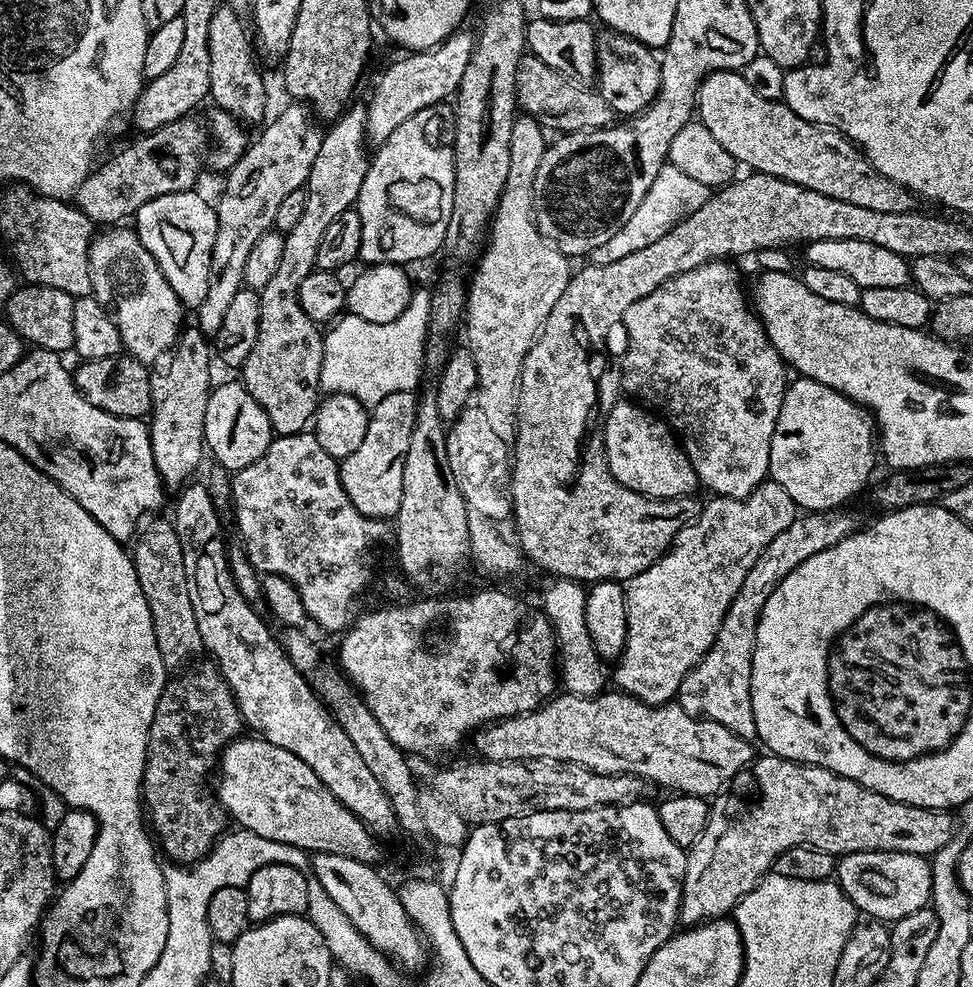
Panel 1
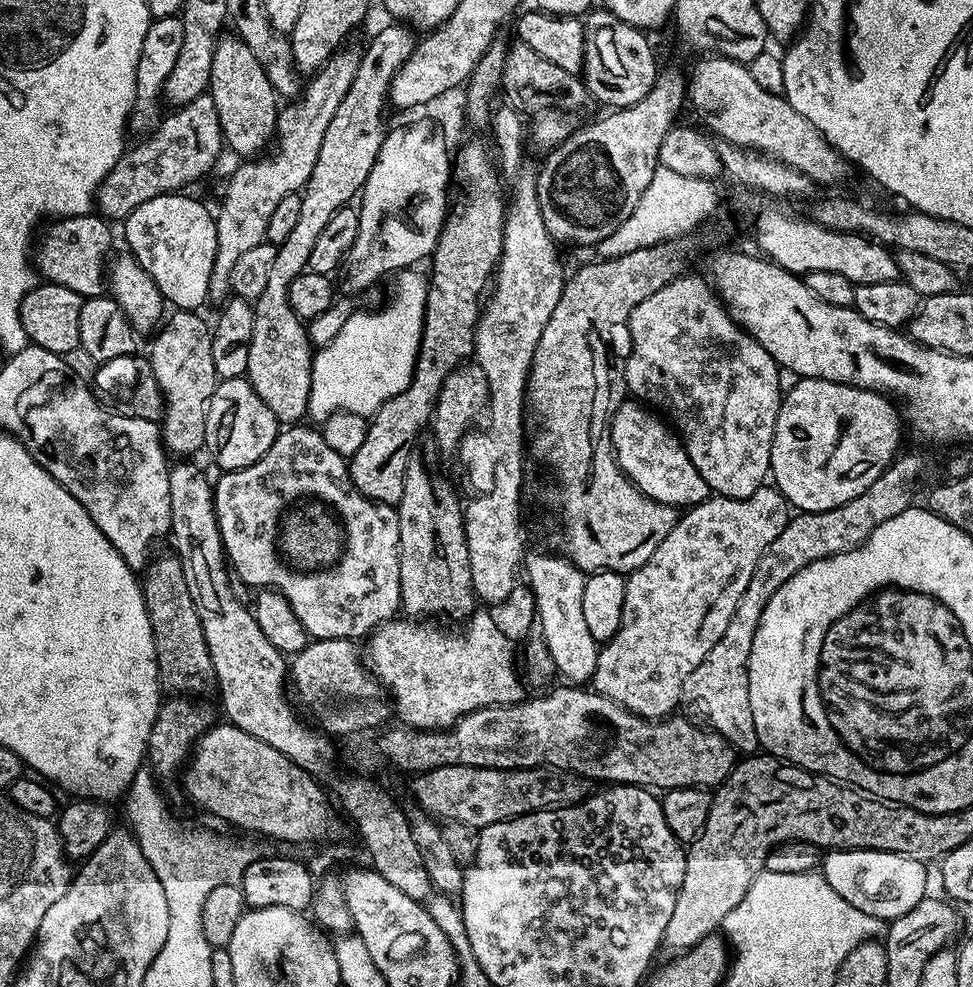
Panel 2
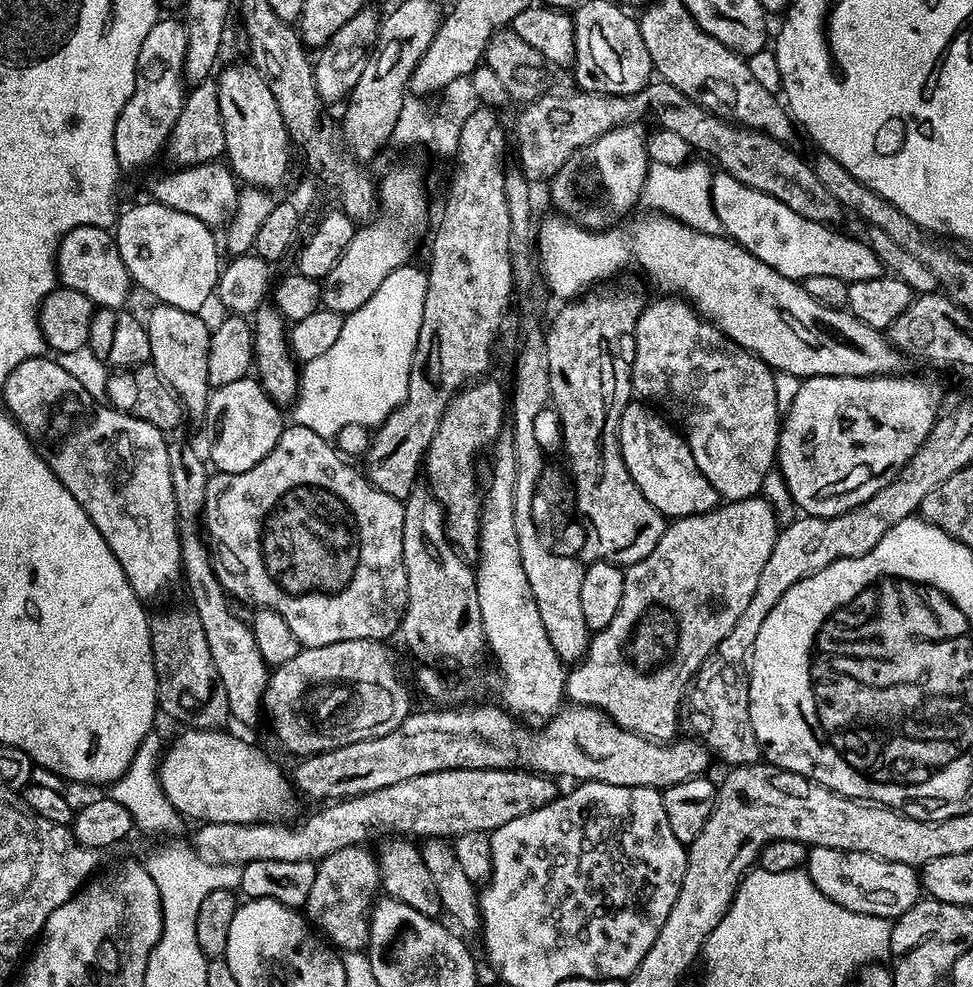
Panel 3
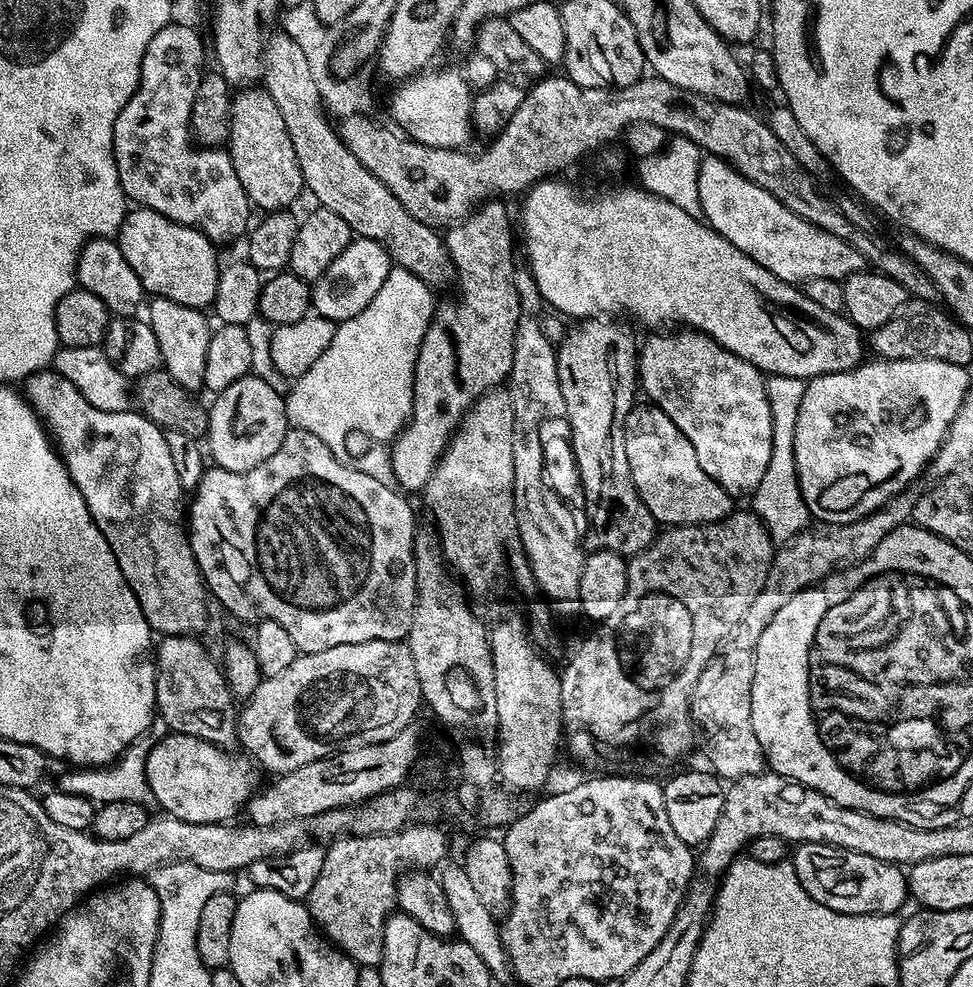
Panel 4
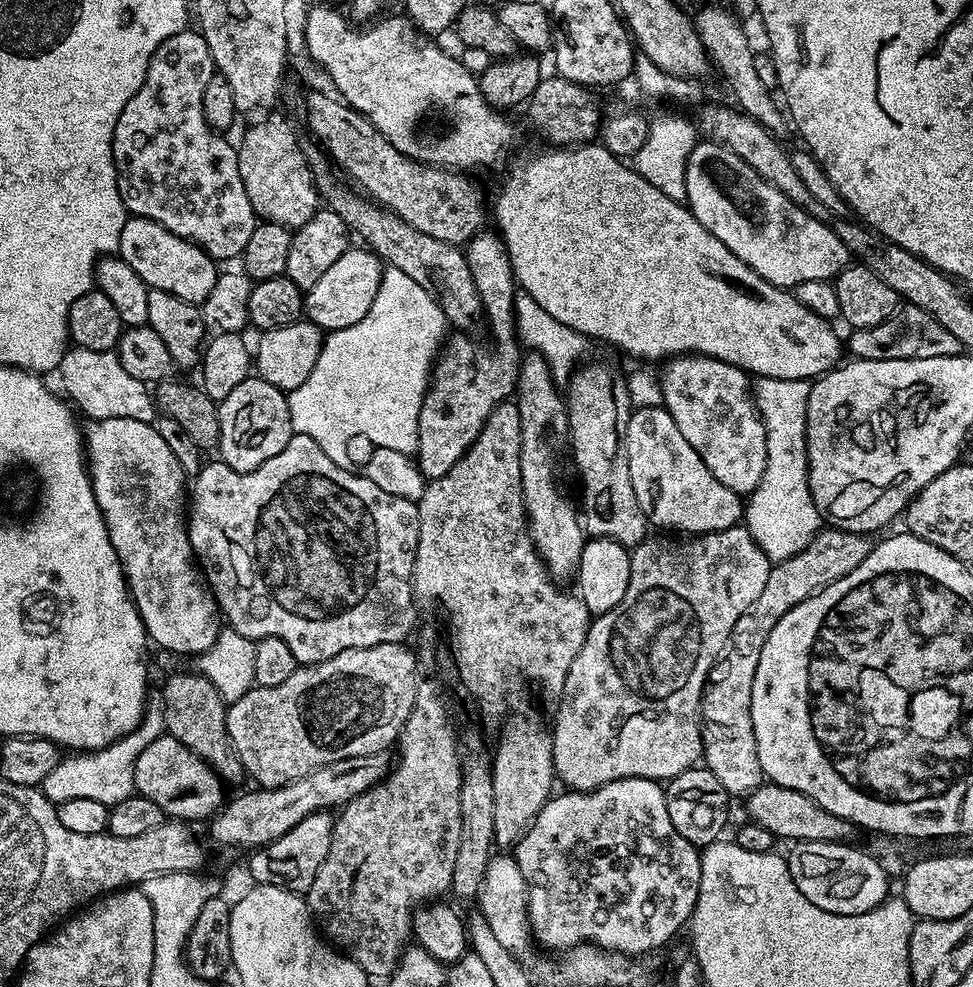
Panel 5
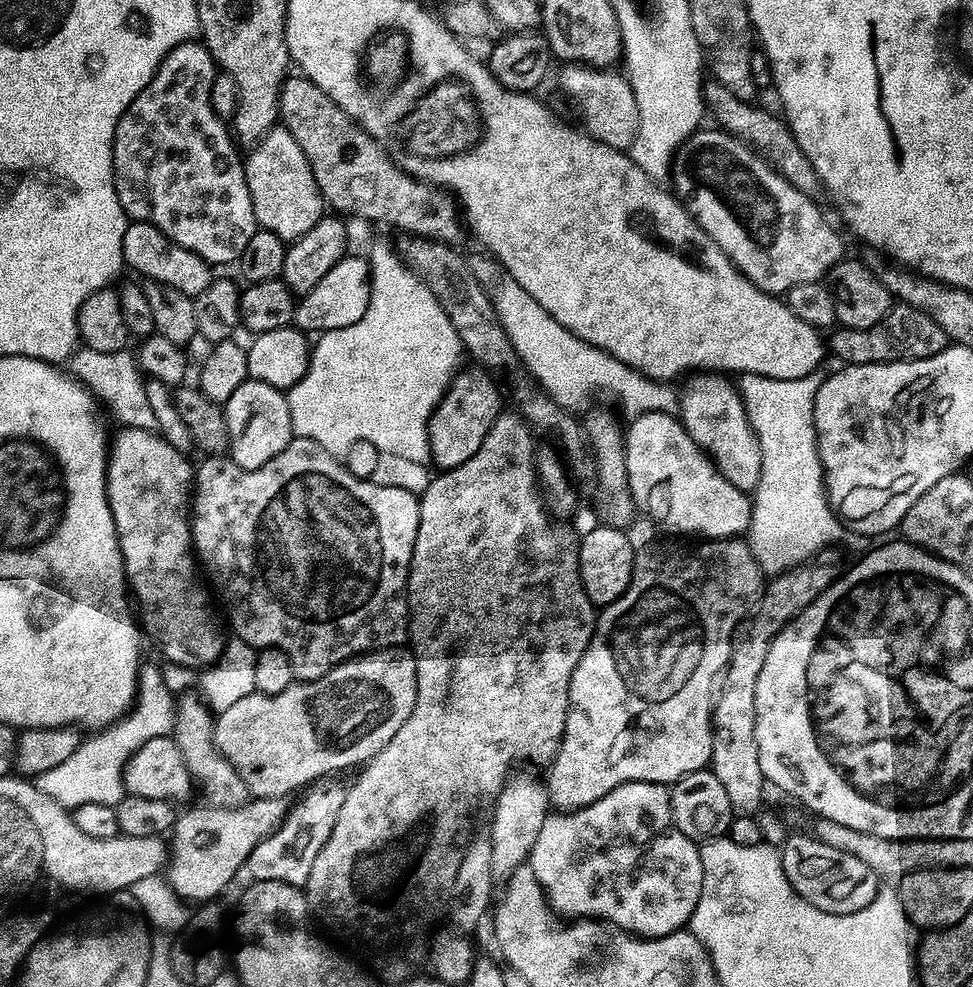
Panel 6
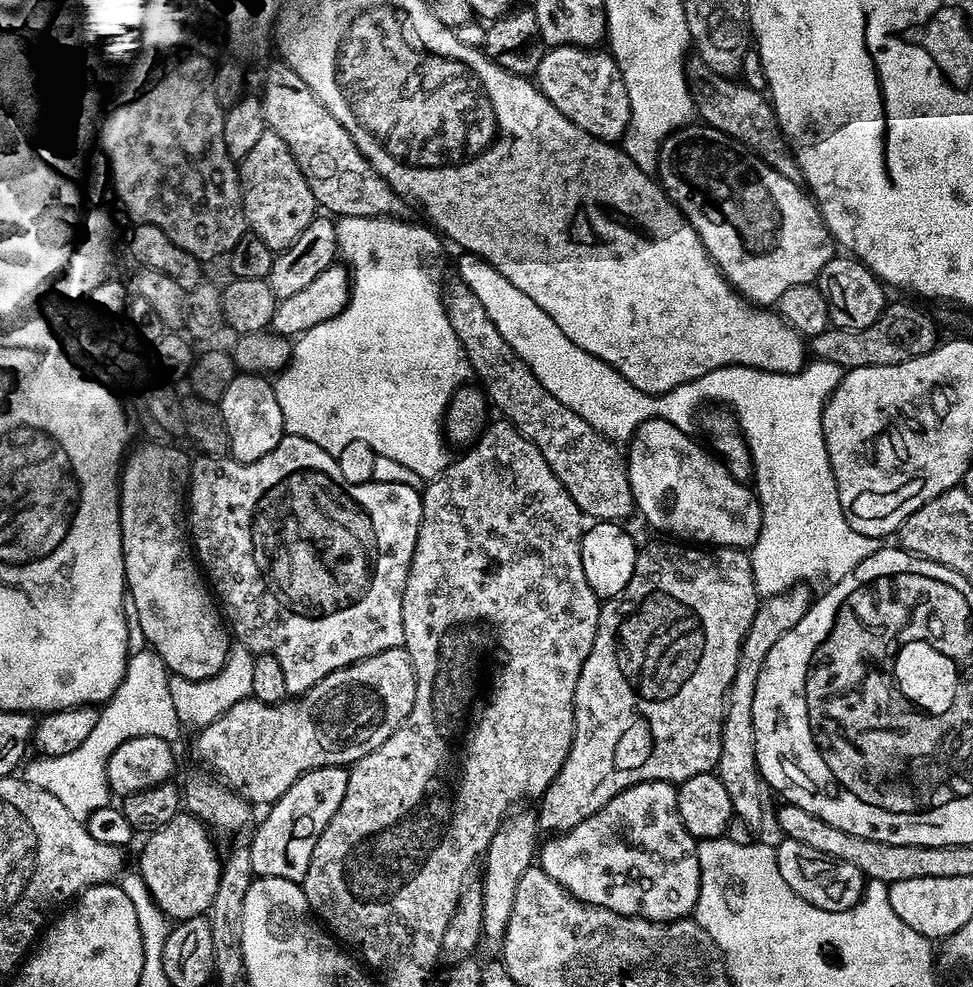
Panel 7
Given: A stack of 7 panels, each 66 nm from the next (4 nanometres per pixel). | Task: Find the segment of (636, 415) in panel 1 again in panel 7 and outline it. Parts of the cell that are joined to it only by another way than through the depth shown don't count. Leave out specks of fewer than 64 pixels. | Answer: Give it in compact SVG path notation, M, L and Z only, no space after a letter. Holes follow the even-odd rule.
M648 420L641 424L636 430L636 435L632 437L626 448L626 459L628 462L628 477L630 478L630 490L634 499L634 508L637 513L642 512L648 524L652 528L657 528L660 532L669 532L669 537L675 538L680 542L691 542L696 546L719 546L721 548L743 548L751 549L756 543L758 534L762 530L762 510L760 509L760 499L756 497L755 491L747 483L738 481L732 477L725 466L724 461L717 458L703 443L695 444L693 437L687 432L678 430L678 426L674 426L665 420Z

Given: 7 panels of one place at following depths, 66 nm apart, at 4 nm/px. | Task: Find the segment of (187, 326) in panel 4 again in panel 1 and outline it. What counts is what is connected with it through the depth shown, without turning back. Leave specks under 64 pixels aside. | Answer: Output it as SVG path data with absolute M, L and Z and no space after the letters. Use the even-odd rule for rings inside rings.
M185 327L181 331L176 347L163 361L164 369L160 373L150 375L150 402L152 411L147 421L148 433L150 434L150 446L154 456L154 466L160 475L160 483L168 490L179 490L193 479L196 467L200 459L206 456L206 445L204 442L204 419L206 418L206 406L208 405L208 394L214 387L212 380L212 364L214 365L214 348L206 339L199 327Z

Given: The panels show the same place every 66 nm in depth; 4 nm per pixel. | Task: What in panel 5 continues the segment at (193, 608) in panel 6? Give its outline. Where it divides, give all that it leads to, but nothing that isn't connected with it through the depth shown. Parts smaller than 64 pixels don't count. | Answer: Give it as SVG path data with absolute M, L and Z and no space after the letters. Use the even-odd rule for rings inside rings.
M116 417L92 420L88 425L89 428L83 429L82 439L94 498L106 522L110 542L120 559L128 591L144 623L147 639L151 643L153 640L157 649L177 657L196 658L214 644L222 627L222 617L198 561L192 555L186 519L186 477L182 466L151 423Z

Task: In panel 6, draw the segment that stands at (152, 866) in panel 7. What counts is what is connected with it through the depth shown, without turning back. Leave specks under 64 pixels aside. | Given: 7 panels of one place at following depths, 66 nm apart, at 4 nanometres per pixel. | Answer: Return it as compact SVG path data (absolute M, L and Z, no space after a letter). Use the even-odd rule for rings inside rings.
M283 796L252 798L237 808L199 806L179 813L170 833L170 855L166 879L185 901L208 902L247 865L250 854L283 822L290 807ZM172 839L172 840L171 840Z

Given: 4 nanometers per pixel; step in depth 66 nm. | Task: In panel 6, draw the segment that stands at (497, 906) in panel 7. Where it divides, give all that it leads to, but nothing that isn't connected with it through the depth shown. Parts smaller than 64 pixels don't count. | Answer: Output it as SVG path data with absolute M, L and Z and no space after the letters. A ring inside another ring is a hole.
M509 775L504 788L495 796L496 809L492 812L492 824L488 828L490 851L494 853L492 875L496 878L508 877L517 866L527 861L534 846L534 838L538 838L542 822L546 822L550 815L547 787L532 776L516 775Z

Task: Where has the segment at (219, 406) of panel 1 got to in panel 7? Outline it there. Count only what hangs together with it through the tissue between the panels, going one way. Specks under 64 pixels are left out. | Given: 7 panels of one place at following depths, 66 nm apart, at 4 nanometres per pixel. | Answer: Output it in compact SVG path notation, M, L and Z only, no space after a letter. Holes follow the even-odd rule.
M240 374L228 387L222 401L224 421L232 439L231 455L241 464L253 464L273 452L286 435L282 406L278 406L271 379L260 374Z

